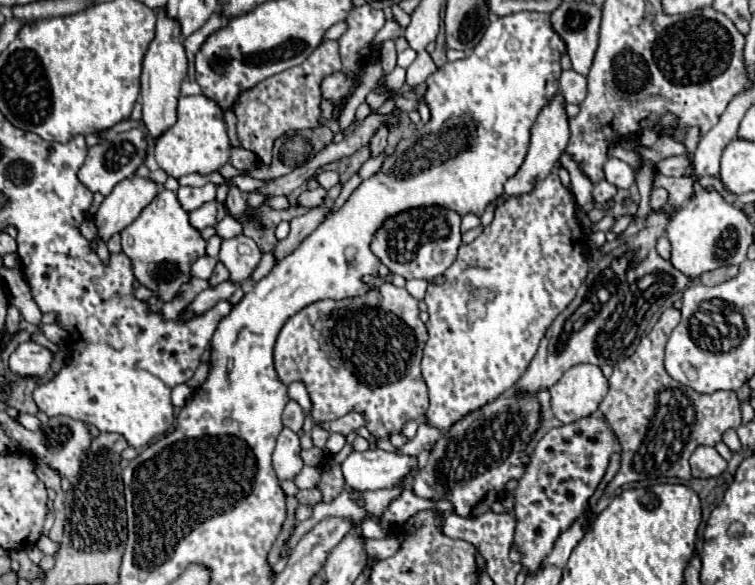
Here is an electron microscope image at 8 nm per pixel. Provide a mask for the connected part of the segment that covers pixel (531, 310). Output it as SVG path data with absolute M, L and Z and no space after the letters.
M551 172L551 176L547 176L547 180L539 182L539 188L535 188L535 192L529 192L527 196L519 196L519 200L511 200L511 204L503 204L503 208L497 208L495 220L487 228L483 228L483 232L471 244L459 248L457 260L445 272L445 278L447 278L445 284L441 284L441 286L429 284L427 294L425 294L425 304L429 308L429 320L427 320L429 340L427 340L425 350L423 350L421 374L423 374L423 380L429 388L429 402L431 402L429 410L427 410L427 422L435 428L449 428L451 424L455 424L455 420L461 420L467 412L481 408L483 404L495 400L497 396L501 396L503 392L513 388L517 384L517 380L523 376L523 372L527 370L527 366L531 364L531 360L539 348L539 342L545 336L551 322L575 298L575 294L577 294L581 282L585 280L587 272L589 272L589 248L587 248L585 234L581 230L581 224L575 220L575 202L555 172Z

